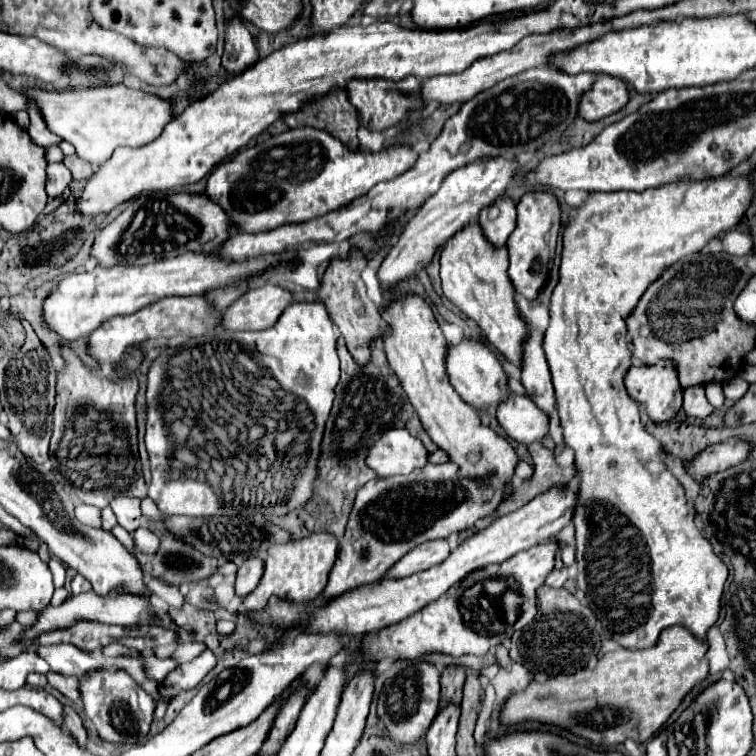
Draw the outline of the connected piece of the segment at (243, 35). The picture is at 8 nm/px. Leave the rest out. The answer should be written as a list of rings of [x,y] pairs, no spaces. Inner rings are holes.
[[[232,19],[226,29],[226,49],[222,55],[222,69],[228,75],[240,75],[258,63],[258,49],[250,31],[242,21]]]

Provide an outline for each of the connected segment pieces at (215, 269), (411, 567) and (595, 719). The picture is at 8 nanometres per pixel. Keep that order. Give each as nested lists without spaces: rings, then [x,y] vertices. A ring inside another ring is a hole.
[[[184,253],[142,267],[110,267],[110,269],[96,267],[94,271],[70,273],[44,299],[42,303],[44,323],[54,333],[58,333],[60,339],[76,341],[88,337],[110,317],[136,313],[142,307],[170,295],[204,295],[212,289],[220,289],[250,279],[252,275],[266,271],[274,263],[290,261],[294,257],[296,253],[284,253],[284,255],[266,255],[266,257],[250,259],[248,263],[226,263],[218,255],[210,255],[210,253],[200,253],[200,255]]]
[[[448,539],[426,541],[426,543],[418,545],[418,549],[406,553],[406,557],[402,557],[402,561],[398,561],[398,565],[394,565],[394,569],[386,575],[388,577],[406,577],[406,575],[412,575],[418,571],[426,571],[432,565],[442,563],[448,555],[450,555]]]
[[[666,627],[660,633],[660,639],[654,647],[648,649],[616,649],[600,657],[596,667],[584,667],[570,675],[550,675],[544,683],[532,679],[526,689],[510,693],[504,701],[500,711],[502,725],[516,725],[522,721],[540,721],[548,725],[558,725],[568,729],[570,733],[584,737],[600,747],[614,747],[622,745],[626,739],[634,739],[638,743],[646,743],[672,715],[672,711],[680,705],[684,695],[700,683],[708,675],[708,661],[704,657],[708,643],[698,641],[688,629],[684,627]]]

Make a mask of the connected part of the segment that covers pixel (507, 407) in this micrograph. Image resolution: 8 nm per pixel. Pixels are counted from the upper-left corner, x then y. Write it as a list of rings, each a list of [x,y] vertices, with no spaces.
[[[510,393],[508,401],[498,407],[496,417],[508,437],[524,445],[542,441],[550,431],[550,417],[530,397]]]

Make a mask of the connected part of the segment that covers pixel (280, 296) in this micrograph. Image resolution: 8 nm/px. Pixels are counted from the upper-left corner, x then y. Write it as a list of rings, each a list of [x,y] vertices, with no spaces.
[[[264,283],[252,287],[246,295],[234,301],[230,309],[224,311],[220,327],[230,331],[268,329],[270,325],[276,323],[276,319],[280,317],[288,303],[292,303],[292,293],[278,285]]]

